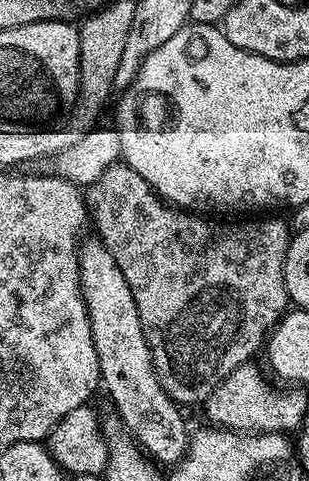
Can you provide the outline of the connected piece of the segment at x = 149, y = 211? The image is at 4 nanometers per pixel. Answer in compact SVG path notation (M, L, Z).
M115 164L110 166L96 180L93 186L89 187L84 194L86 205L88 207L89 217L92 224L98 228L97 237L112 252L112 260L120 264L120 272L124 272L124 280L128 280L128 288L132 288L132 296L136 300L136 308L140 312L140 324L144 328L144 336L148 340L150 355L156 368L156 376L164 388L164 392L173 402L185 404L185 402L205 403L206 397L209 396L236 368L247 365L254 353L263 349L264 343L270 336L270 331L274 329L282 320L282 315L287 313L291 305L290 297L284 284L284 260L286 259L286 250L290 247L292 230L289 225L285 226L278 216L266 216L263 222L246 222L243 226L225 226L222 220L211 220L206 216L199 216L194 212L177 209L167 204L159 194L155 192L132 167L125 164Z

